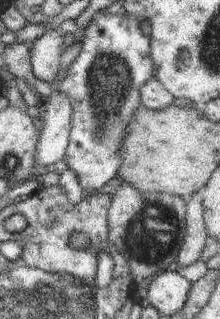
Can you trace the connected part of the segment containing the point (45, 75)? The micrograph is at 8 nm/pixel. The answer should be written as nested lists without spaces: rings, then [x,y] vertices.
[[[58,29],[46,31],[30,45],[30,60],[34,75],[43,82],[53,82],[57,78],[61,54],[69,48],[64,34]]]

